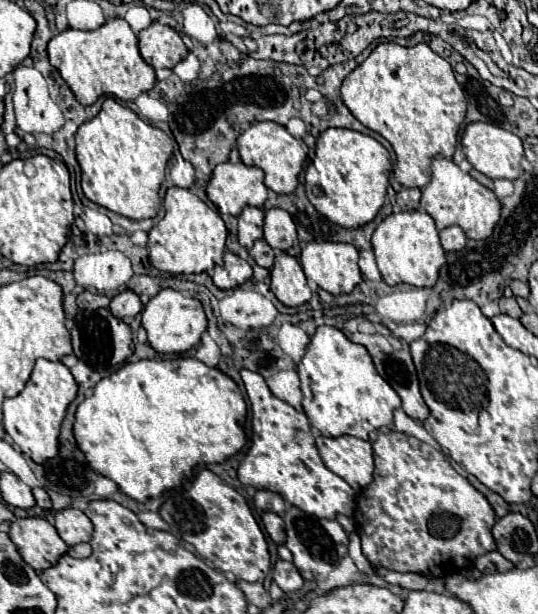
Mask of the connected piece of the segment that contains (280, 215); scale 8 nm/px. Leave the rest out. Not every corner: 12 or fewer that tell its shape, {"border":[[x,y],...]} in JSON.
{"border":[[265,211],[265,241],[287,251],[297,237],[291,215]]}

